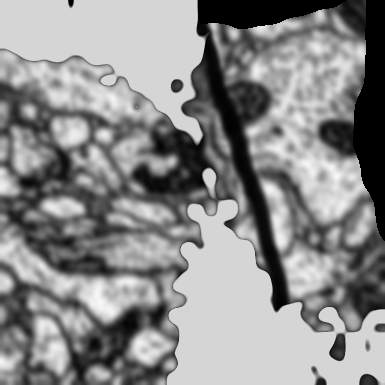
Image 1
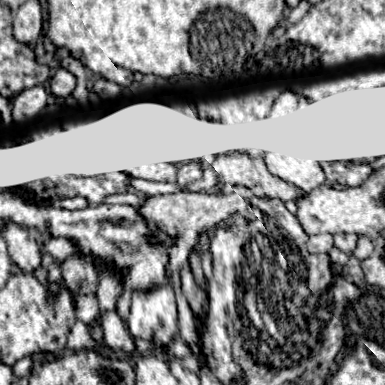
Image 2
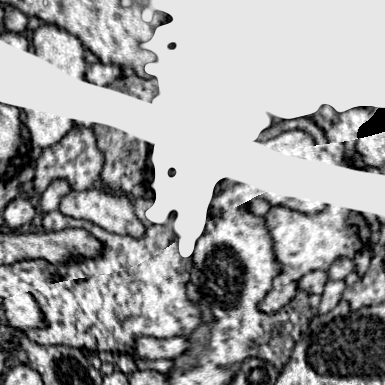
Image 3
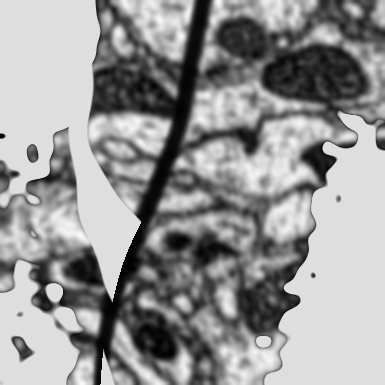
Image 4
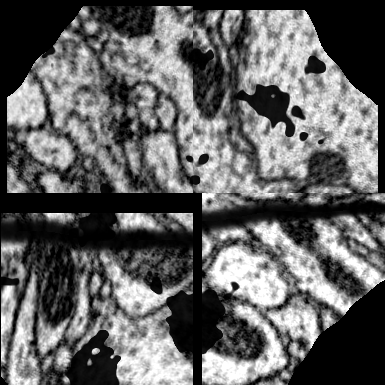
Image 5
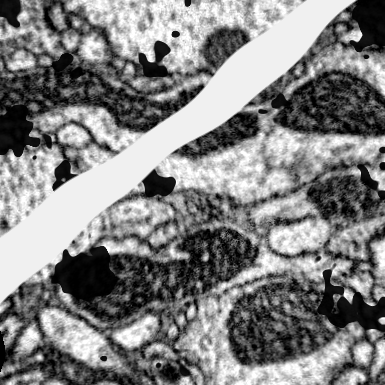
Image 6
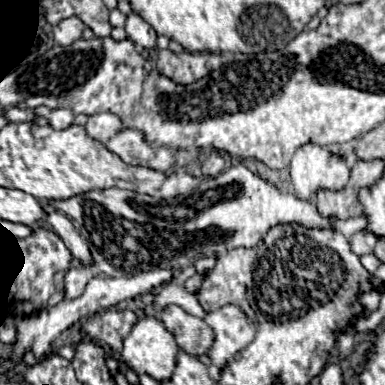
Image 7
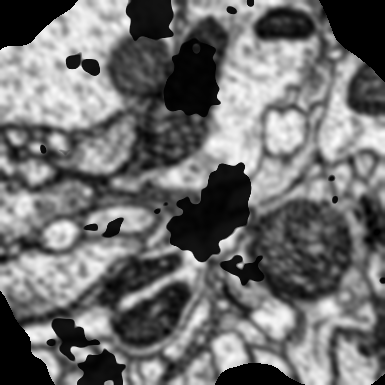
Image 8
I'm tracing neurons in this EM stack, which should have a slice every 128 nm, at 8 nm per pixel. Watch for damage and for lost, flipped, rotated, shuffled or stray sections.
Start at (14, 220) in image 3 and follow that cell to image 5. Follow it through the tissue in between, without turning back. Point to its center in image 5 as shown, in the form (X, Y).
(165, 112)

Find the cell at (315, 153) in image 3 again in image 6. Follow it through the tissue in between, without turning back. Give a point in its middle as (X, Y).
(312, 236)

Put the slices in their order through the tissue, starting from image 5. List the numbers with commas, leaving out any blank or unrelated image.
5, 4, 6, 7, 8, 2, 1, 3

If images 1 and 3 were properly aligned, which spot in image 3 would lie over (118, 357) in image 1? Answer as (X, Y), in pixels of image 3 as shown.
(103, 340)

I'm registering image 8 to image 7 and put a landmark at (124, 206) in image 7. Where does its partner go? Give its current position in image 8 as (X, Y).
(132, 282)

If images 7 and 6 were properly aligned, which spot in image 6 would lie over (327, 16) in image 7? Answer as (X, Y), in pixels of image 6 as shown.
(314, 59)

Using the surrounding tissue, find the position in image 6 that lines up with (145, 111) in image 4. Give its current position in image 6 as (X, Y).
(109, 100)

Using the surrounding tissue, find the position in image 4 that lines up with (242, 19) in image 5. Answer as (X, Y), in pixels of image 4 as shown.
(129, 19)

